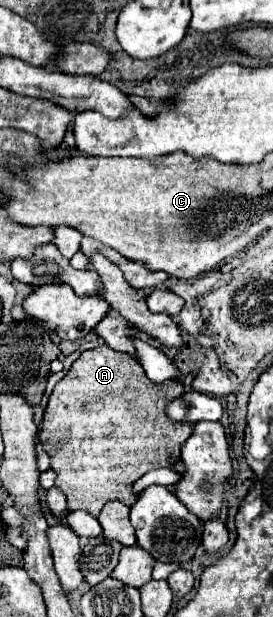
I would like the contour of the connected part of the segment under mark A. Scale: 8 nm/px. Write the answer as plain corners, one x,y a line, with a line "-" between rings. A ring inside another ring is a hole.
108,344
84,350
80,354
50,394
40,432
40,442
52,460
50,468
56,472
56,486
66,494
68,510
86,510
92,516
98,516
102,506
110,500
120,500
126,506
134,506
136,498
132,494
132,482
152,468
170,466
172,460
178,460
182,444
192,434
192,424
174,422
164,410
168,402
180,398
182,394
184,386
178,380
164,382
160,386
148,382
142,366
134,358
118,354

